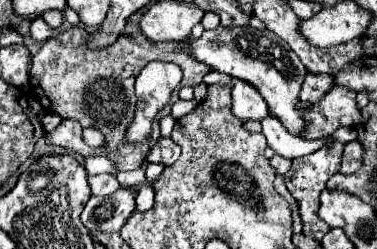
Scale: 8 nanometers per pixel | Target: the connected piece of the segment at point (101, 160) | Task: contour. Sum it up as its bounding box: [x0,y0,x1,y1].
[85,157,119,175]

